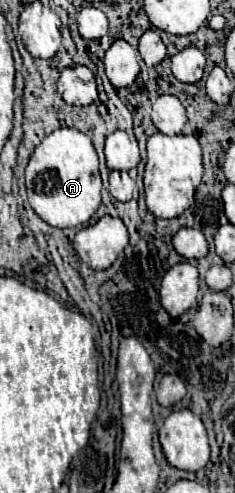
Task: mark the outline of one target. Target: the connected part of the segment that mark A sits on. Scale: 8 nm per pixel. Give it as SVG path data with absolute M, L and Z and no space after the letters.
M58 128L48 134L36 146L26 166L26 190L34 212L50 226L68 228L88 222L100 206L102 190L92 138L76 128Z

